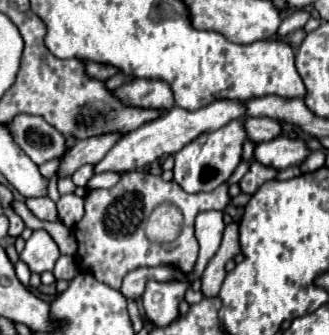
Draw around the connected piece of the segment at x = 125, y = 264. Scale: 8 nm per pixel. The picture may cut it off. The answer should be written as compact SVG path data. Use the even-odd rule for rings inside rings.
M127 171L121 173L121 179L117 185L111 189L101 189L101 191L91 191L85 195L85 217L75 225L75 237L79 243L79 263L81 267L89 269L93 277L113 289L121 287L123 277L139 267L155 267L155 265L179 265L181 271L191 273L197 253L199 253L199 243L195 239L195 217L201 211L221 211L229 205L229 193L227 193L227 183L219 185L217 189L209 193L185 193L177 183L173 181L163 181L159 175L143 173L143 171ZM161 203L173 203L181 209L185 215L185 225L177 241L157 245L151 243L145 237L145 225L149 219L149 213L161 205Z

